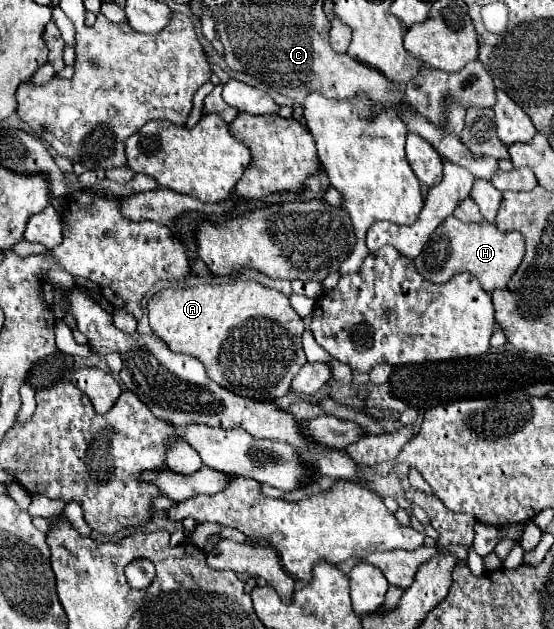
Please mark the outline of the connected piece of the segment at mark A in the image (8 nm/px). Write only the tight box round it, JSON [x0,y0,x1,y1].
[149,279,305,399]

